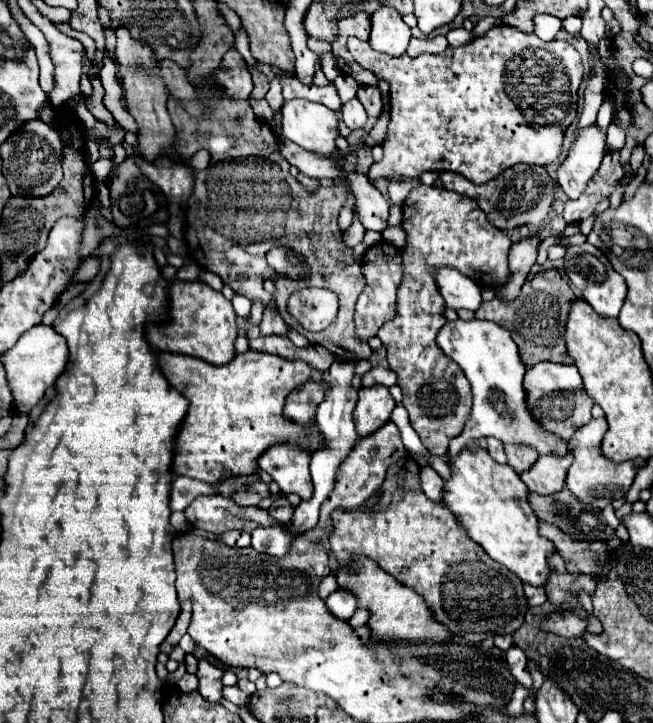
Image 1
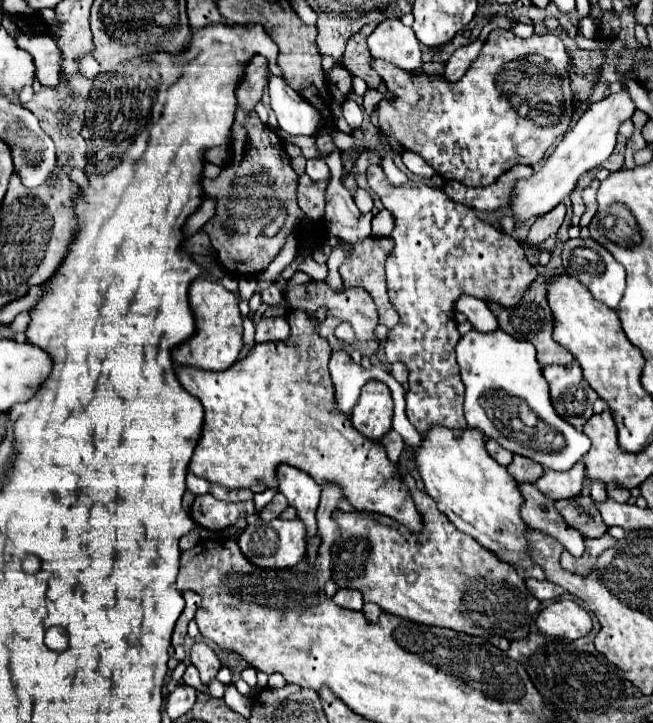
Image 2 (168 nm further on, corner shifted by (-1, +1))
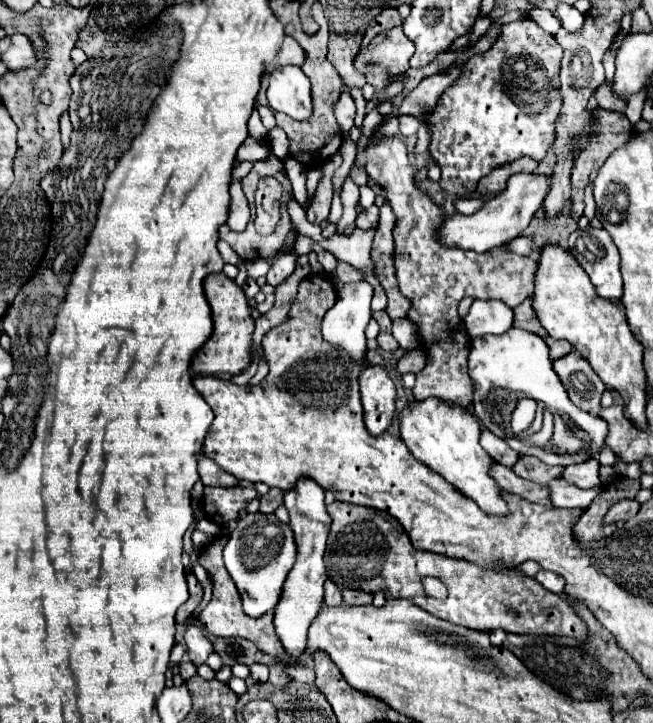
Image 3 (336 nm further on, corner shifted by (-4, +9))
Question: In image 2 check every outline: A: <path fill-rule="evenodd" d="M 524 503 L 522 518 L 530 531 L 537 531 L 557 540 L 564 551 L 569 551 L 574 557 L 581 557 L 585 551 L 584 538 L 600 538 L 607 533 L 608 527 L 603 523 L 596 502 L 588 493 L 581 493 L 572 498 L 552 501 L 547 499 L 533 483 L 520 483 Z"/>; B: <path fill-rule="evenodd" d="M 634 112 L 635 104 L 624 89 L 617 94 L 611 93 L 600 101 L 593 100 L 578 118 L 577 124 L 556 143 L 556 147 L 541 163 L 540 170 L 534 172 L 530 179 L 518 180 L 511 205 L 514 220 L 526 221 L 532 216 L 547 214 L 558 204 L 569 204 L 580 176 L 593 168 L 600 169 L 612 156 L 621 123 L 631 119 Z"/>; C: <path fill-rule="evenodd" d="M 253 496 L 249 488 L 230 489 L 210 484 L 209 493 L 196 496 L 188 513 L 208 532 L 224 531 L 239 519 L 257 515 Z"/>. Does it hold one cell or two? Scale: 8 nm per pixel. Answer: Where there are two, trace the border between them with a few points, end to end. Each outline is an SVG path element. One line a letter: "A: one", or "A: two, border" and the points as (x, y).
A: two, border (554, 501), (553, 505), (562, 519), (584, 537)
B: one
C: two, border (209, 493), (225, 501), (252, 499)

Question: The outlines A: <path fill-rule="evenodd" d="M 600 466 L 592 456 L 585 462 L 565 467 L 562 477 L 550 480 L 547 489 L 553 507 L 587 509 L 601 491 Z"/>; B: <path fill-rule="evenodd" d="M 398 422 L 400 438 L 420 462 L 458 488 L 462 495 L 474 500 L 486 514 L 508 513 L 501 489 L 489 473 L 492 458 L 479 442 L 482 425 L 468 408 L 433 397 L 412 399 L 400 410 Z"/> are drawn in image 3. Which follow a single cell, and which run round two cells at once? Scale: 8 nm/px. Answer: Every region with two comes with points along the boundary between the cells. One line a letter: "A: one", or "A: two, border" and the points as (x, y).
A: two, border (560, 477), (584, 489), (599, 486)
B: one

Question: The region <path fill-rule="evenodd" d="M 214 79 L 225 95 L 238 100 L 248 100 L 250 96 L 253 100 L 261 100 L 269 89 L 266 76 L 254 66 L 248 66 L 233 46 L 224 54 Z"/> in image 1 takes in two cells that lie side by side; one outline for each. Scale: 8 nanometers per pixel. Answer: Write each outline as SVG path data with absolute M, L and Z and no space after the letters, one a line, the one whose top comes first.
M233 46L224 54L214 79L223 88L223 93L233 99L248 100L253 91L249 66Z
M249 66L249 71L253 80L251 96L253 100L261 100L266 96L266 92L268 92L269 89L268 79L254 66Z

